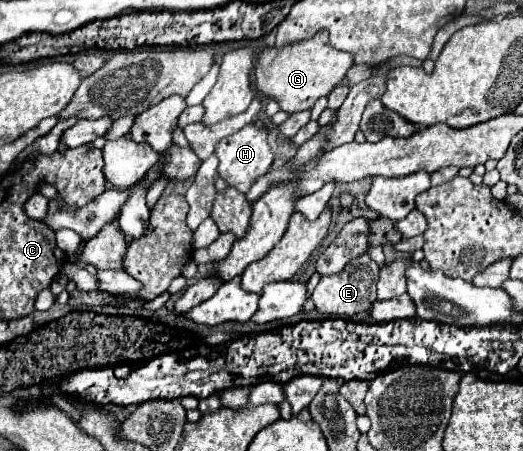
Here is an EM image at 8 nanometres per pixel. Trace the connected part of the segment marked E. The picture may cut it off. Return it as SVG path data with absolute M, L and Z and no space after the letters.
M358 256L346 264L346 268L338 274L322 276L318 286L312 292L312 302L316 304L316 310L324 314L326 318L354 318L356 314L364 314L372 308L376 300L376 282L378 282L378 264L368 256Z

